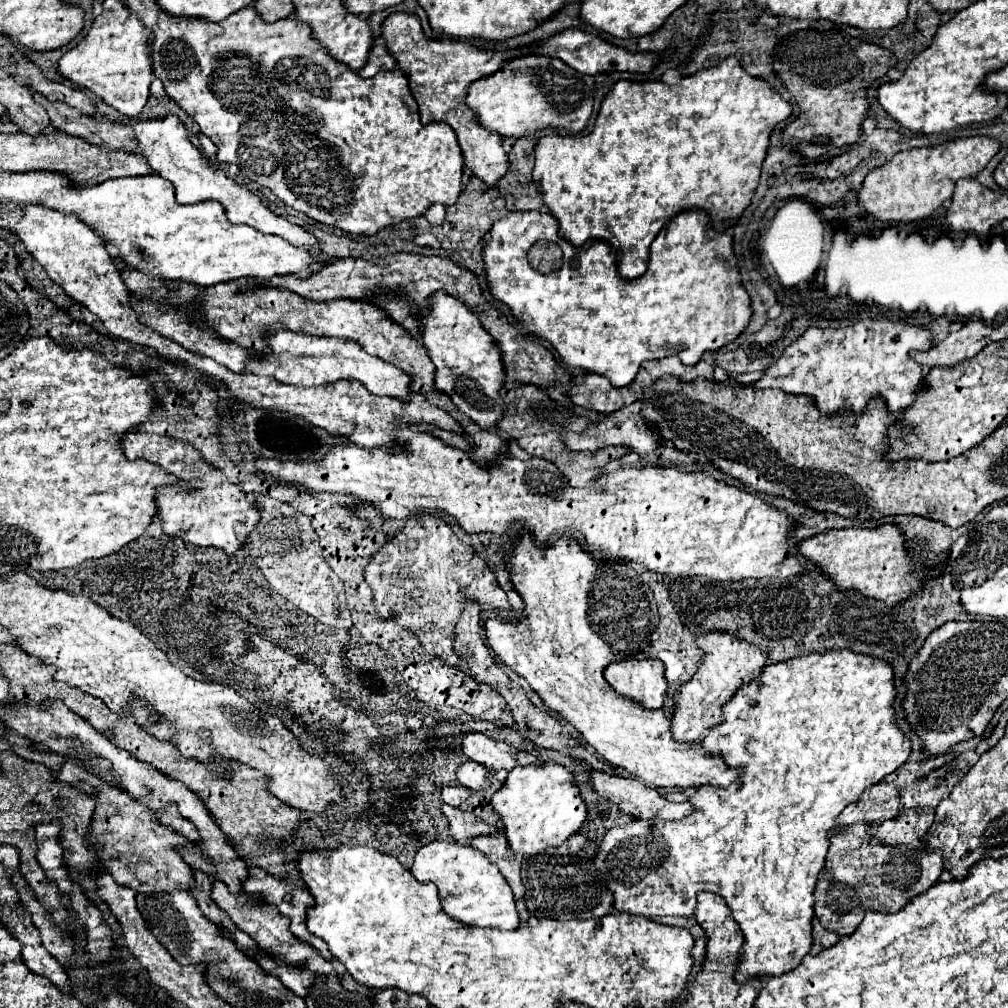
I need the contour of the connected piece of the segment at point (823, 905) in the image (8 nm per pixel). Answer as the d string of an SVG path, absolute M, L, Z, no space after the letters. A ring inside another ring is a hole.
M878 782L874 788L866 788L856 802L848 804L830 830L830 850L826 856L826 866L818 876L814 890L814 914L820 924L838 932L838 936L850 936L862 922L868 910L874 912L896 912L910 902L910 898L920 896L930 886L934 886L944 870L944 858L938 850L910 848L910 846L890 846L874 840L872 824L876 820L894 818L900 808L900 792L894 784Z

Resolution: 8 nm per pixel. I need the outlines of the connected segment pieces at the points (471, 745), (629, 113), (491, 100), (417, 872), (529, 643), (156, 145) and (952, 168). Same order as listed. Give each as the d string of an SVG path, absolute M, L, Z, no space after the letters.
M466 732L462 738L462 752L486 766L486 768L494 768L494 770L512 770L516 766L524 766L524 764L536 764L538 758L526 750L518 750L506 742L496 742L490 740L484 734L478 732Z
M728 58L722 64L708 68L708 70L700 70L692 76L682 78L680 84L670 86L666 82L630 82L630 80L620 80L614 84L614 88L610 90L610 94L604 98L594 130L586 136L560 136L560 134L548 134L544 138L538 140L536 144L536 166L534 166L534 178L538 182L540 194L544 198L544 204L550 208L550 212L558 218L560 222L560 234L570 240L574 246L584 244L586 240L604 240L610 246L616 248L618 252L618 272L622 278L632 280L638 278L646 272L648 268L648 258L650 258L650 244L654 242L654 238L658 236L658 232L664 228L664 224L668 224L678 212L690 210L690 208L704 208L712 222L714 228L718 232L724 232L726 228L734 226L738 222L738 218L742 216L742 212L750 206L754 190L758 188L758 180L760 180L760 172L762 172L762 162L766 158L768 146L770 146L770 134L774 130L776 124L784 122L786 118L792 116L792 106L780 96L780 92L776 92L768 82L750 76L736 58Z
M522 56L516 60L510 60L504 64L502 70L498 70L494 76L480 78L470 84L466 104L478 114L478 120L484 128L496 130L500 136L528 136L540 130L560 130L568 134L578 134L588 126L592 106L594 106L594 78L576 72L568 64L564 64L558 58L546 58L546 56Z
M430 842L422 846L414 858L412 874L420 882L434 882L438 886L444 912L462 924L498 930L514 930L520 926L516 900L506 878L486 860L486 856L482 856L482 852L468 844Z
M520 532L518 544L506 552L504 562L510 564L510 580L524 602L524 610L514 620L486 620L488 646L510 666L518 676L538 692L544 704L562 714L606 762L628 770L632 776L656 788L698 788L702 784L730 786L740 770L730 768L720 754L706 752L700 744L680 742L672 736L672 718L664 708L642 708L630 698L618 696L604 678L604 668L610 662L634 658L650 650L652 634L658 628L658 604L652 612L654 592L634 568L606 558L590 556L576 538L560 536L554 544L538 544L530 532Z
M32 90L32 96L38 104L44 106L44 110L48 112L50 124L56 130L72 134L72 136L80 136L100 148L122 148L132 154L142 154L156 174L160 174L162 178L166 178L174 184L178 204L196 204L196 202L204 202L204 200L218 200L224 206L230 222L246 224L246 226L260 230L262 234L282 236L284 240L288 240L290 244L294 244L298 248L304 248L310 252L320 252L318 240L310 232L276 216L274 212L268 210L268 206L264 206L260 202L260 198L256 194L252 194L246 188L242 188L240 184L236 184L232 178L228 178L222 170L214 168L212 164L206 164L206 156L188 140L188 130L176 114L168 114L164 118L140 120L140 122L112 122L104 116L92 118L92 116L80 114L76 108L72 108L64 102L50 102L36 90Z
M988 136L956 138L932 148L914 148L898 152L888 164L872 170L862 190L858 192L858 202L868 214L884 222L914 222L928 218L944 200L952 198L954 186L960 178L974 178L1000 150L1000 140Z

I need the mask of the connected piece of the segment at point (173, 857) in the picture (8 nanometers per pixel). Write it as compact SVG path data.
M66 760L60 766L60 772L54 776L58 782L76 786L78 782L86 782L94 788L96 808L92 812L92 836L96 840L98 856L110 866L110 874L120 886L128 886L136 890L136 880L142 880L150 892L168 892L174 888L192 888L194 878L190 866L182 860L180 848L186 848L188 838L172 830L170 826L160 824L146 806L138 800L130 800L126 792L116 790L114 786L100 780L86 768L76 762Z

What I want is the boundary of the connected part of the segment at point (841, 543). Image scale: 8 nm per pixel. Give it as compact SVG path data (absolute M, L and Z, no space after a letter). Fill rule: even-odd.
M894 524L828 530L804 540L800 544L800 552L816 566L820 566L822 572L826 572L826 576L832 578L840 590L854 588L864 596L886 602L888 606L910 598L910 594L920 588L922 564L908 556L902 532Z

